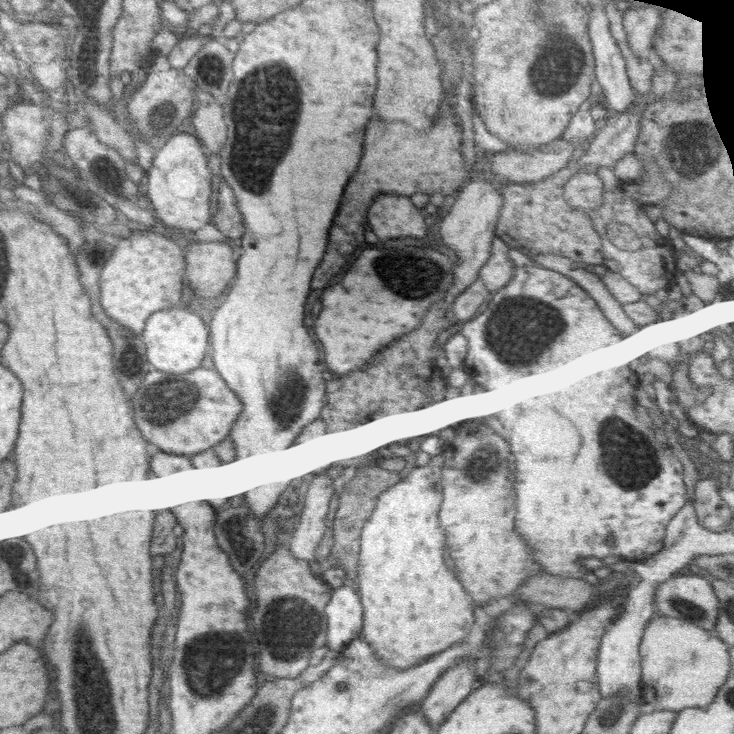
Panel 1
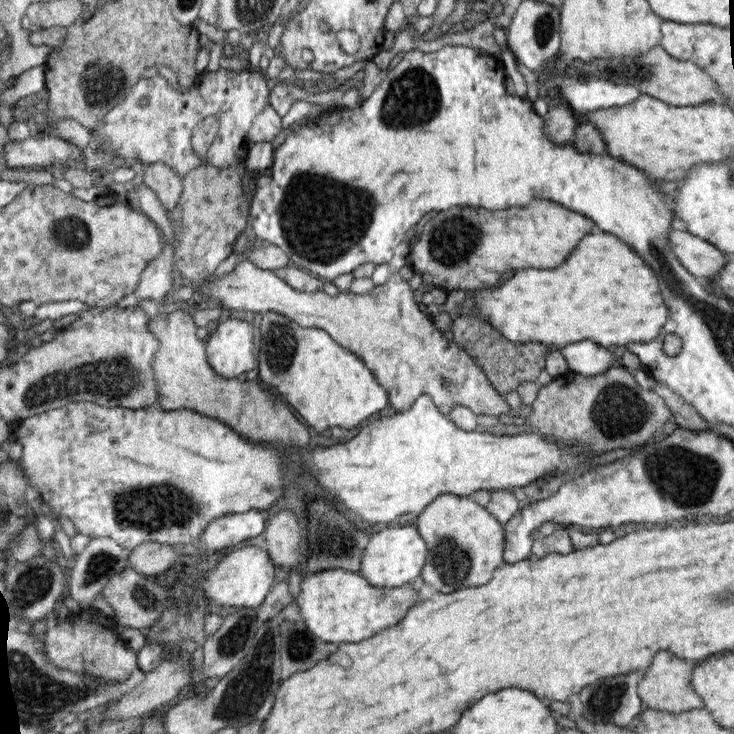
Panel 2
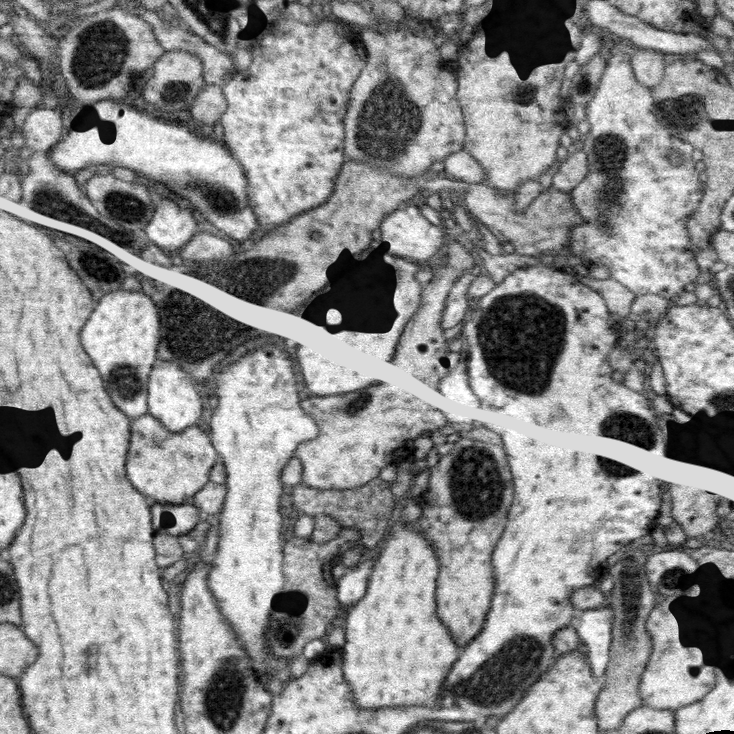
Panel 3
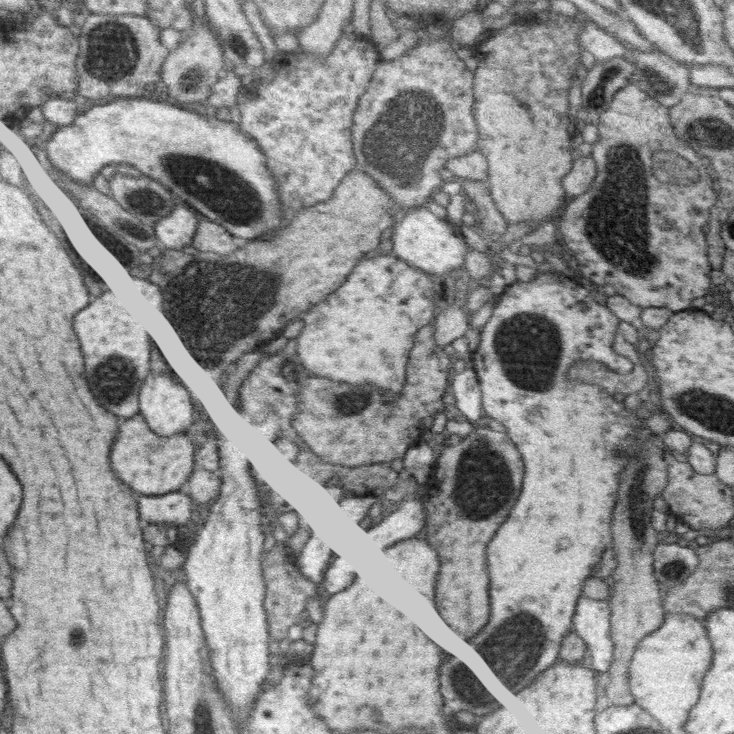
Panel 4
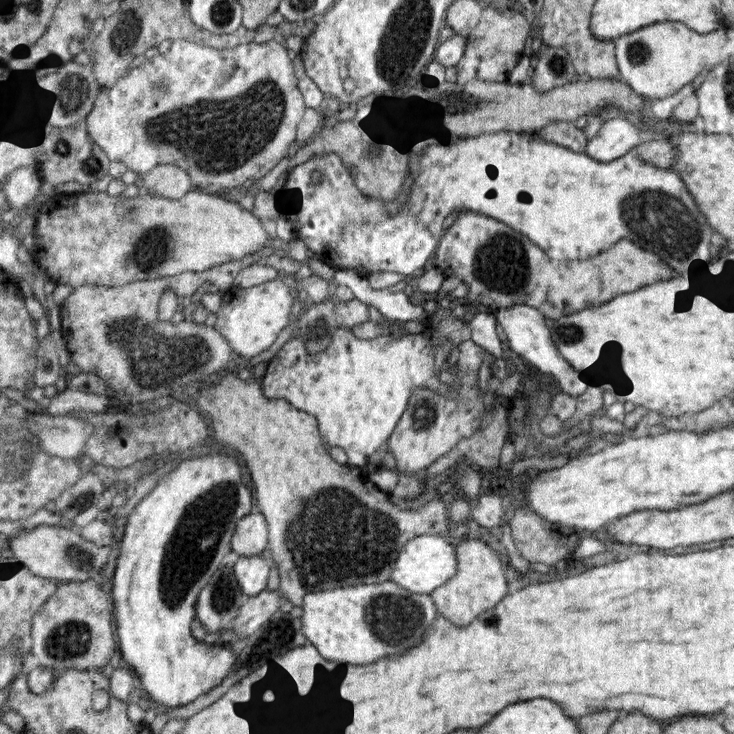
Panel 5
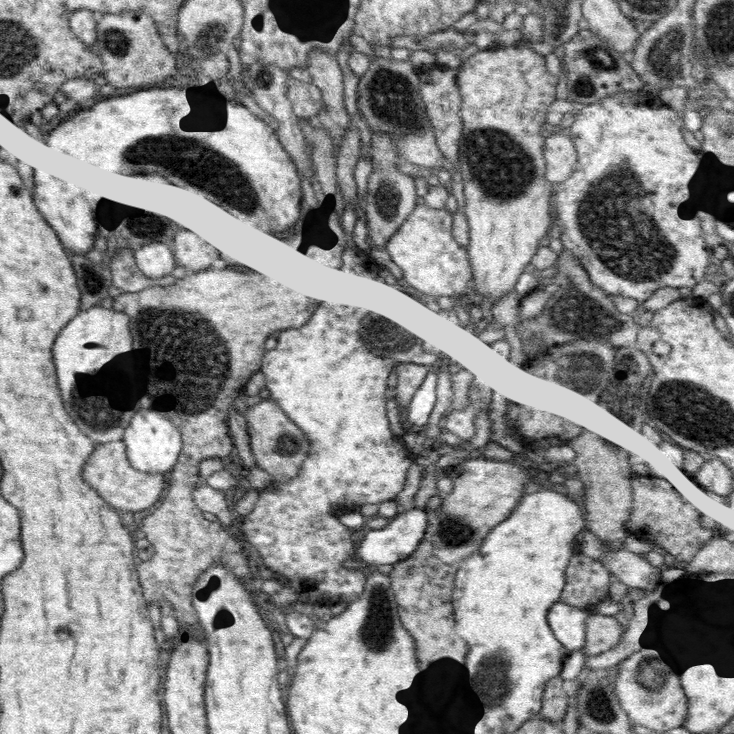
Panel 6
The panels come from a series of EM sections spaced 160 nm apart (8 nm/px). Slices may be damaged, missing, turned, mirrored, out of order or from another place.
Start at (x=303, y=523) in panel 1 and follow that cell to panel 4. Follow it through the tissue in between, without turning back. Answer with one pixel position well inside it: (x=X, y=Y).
(x=348, y=426)

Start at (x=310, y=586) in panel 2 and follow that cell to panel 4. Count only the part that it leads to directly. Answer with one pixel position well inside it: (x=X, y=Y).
(x=115, y=331)

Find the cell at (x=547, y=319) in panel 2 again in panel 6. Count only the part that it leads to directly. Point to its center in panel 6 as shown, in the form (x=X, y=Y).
(x=354, y=703)

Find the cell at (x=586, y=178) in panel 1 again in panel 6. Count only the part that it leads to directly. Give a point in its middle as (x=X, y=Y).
(x=561, y=156)

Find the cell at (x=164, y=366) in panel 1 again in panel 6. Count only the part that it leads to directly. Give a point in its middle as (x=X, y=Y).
(x=153, y=444)

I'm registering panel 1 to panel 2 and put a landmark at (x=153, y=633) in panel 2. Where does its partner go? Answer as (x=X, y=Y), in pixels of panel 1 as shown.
(x=134, y=103)

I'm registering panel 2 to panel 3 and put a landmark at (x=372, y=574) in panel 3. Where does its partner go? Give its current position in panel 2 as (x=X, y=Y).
(x=557, y=335)

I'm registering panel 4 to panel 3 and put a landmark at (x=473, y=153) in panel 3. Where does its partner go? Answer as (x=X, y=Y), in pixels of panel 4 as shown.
(x=490, y=152)

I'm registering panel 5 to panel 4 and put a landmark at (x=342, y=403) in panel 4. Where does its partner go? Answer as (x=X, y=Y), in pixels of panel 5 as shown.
(x=416, y=402)

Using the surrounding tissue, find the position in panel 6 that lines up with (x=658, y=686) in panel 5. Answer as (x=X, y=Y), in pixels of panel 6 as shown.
(x=30, y=649)

